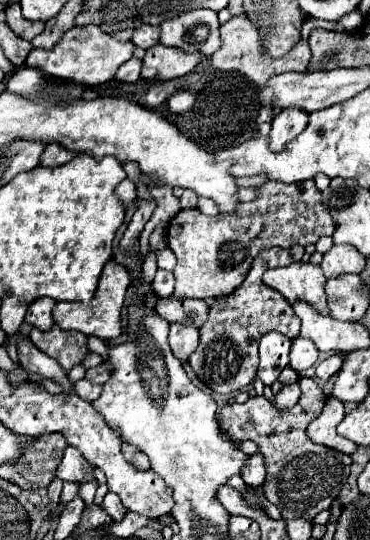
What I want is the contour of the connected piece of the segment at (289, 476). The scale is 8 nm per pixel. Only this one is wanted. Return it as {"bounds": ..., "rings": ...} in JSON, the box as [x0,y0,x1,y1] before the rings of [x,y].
{"bounds":[220,377,352,521],"rings":[[[302,377],[298,383],[302,389],[302,397],[292,409],[280,411],[266,397],[250,397],[242,405],[226,405],[220,413],[220,427],[236,441],[250,439],[258,445],[268,469],[266,485],[262,491],[266,499],[280,509],[282,519],[290,521],[302,517],[306,521],[312,521],[338,497],[342,485],[350,475],[352,459],[350,455],[336,453],[334,449],[314,445],[306,437],[306,427],[318,417],[318,413],[322,413],[326,395],[314,379]]]}

